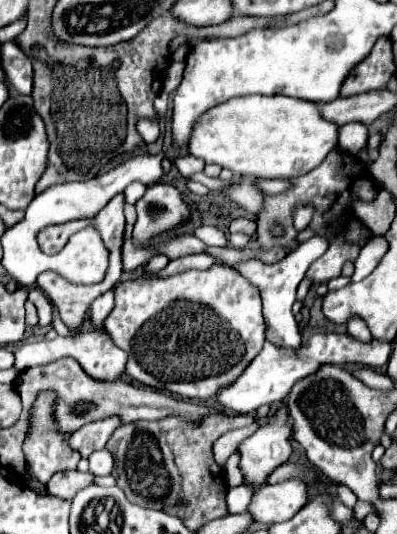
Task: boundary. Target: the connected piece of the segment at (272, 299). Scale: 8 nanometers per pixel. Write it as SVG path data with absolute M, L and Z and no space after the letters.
M315 235L307 241L301 241L285 259L277 261L277 263L261 263L261 261L245 261L241 265L237 265L239 273L245 275L255 287L259 287L261 291L261 299L263 299L263 317L265 317L265 323L267 323L267 339L279 347L299 347L301 345L301 333L299 327L297 327L297 321L291 313L291 307L295 303L295 293L297 293L297 287L299 283L303 281L309 265L319 259L325 249L329 247L329 241L327 237L321 237L321 235Z

